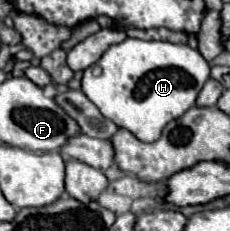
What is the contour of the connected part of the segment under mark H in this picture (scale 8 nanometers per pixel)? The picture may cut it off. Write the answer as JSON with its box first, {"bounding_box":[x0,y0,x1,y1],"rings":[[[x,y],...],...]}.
{"bounding_box":[81,39,209,141],"rings":[[[125,39],[123,43],[111,45],[105,55],[97,61],[101,73],[93,75],[93,67],[87,67],[83,71],[81,79],[81,91],[89,97],[89,101],[117,127],[123,127],[131,131],[141,141],[157,141],[161,137],[161,129],[181,117],[189,107],[195,105],[197,93],[201,91],[201,85],[209,79],[209,63],[201,57],[197,49],[191,49],[189,45],[175,45],[165,41],[141,41],[141,39]]]}

